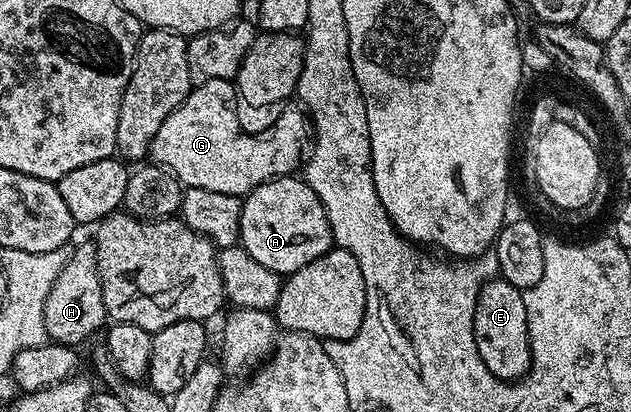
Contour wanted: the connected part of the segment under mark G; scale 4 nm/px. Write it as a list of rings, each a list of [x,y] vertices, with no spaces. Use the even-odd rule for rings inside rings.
[[[208,79],[208,83],[194,85],[184,103],[180,103],[180,107],[176,107],[176,111],[172,111],[172,115],[168,115],[164,123],[160,123],[160,131],[156,131],[156,139],[152,139],[150,144],[149,160],[167,169],[186,189],[220,191],[233,197],[251,193],[256,187],[276,177],[297,174],[312,137],[309,116],[301,108],[286,109],[275,119],[274,125],[268,126],[263,133],[245,133],[238,122],[234,101],[236,102],[236,90],[233,80]]]

